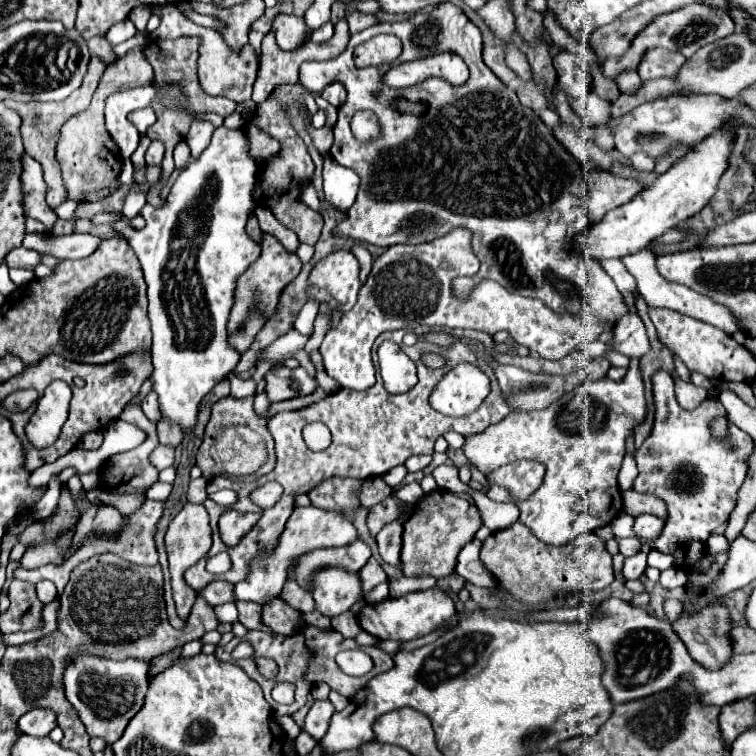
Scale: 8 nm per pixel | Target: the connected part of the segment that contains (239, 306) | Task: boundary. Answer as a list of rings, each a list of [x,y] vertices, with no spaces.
[[[264,234],[260,246],[262,246],[260,258],[238,278],[238,286],[236,286],[236,304],[234,304],[232,314],[230,314],[228,332],[234,332],[236,328],[242,326],[242,322],[246,320],[248,312],[254,308],[256,302],[258,302],[258,308],[264,310],[264,316],[266,316],[266,318],[272,318],[274,312],[276,312],[276,306],[278,306],[280,292],[300,274],[300,268],[302,268],[300,258],[298,258],[296,254],[288,252],[274,236]]]

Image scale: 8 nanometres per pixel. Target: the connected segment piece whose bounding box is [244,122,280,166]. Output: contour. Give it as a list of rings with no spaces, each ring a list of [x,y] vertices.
[[[248,122],[244,126],[244,132],[250,138],[250,156],[256,160],[258,166],[262,166],[270,158],[270,154],[274,156],[280,150],[278,142],[270,140],[266,134],[262,134],[252,122]]]

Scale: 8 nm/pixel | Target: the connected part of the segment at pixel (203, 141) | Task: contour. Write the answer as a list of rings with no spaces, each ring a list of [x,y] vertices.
[[[196,120],[196,122],[192,122],[192,128],[190,128],[188,136],[186,136],[186,142],[192,148],[192,158],[198,158],[204,152],[204,148],[208,148],[214,130],[216,128],[208,120]]]

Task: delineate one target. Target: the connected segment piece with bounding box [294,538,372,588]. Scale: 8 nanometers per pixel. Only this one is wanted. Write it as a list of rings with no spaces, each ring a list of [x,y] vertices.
[[[360,538],[342,548],[312,550],[298,558],[300,564],[296,564],[296,568],[294,568],[294,578],[302,588],[308,588],[310,586],[308,580],[318,568],[340,566],[340,568],[346,568],[348,572],[358,572],[368,562],[370,556],[372,556],[370,548]]]

